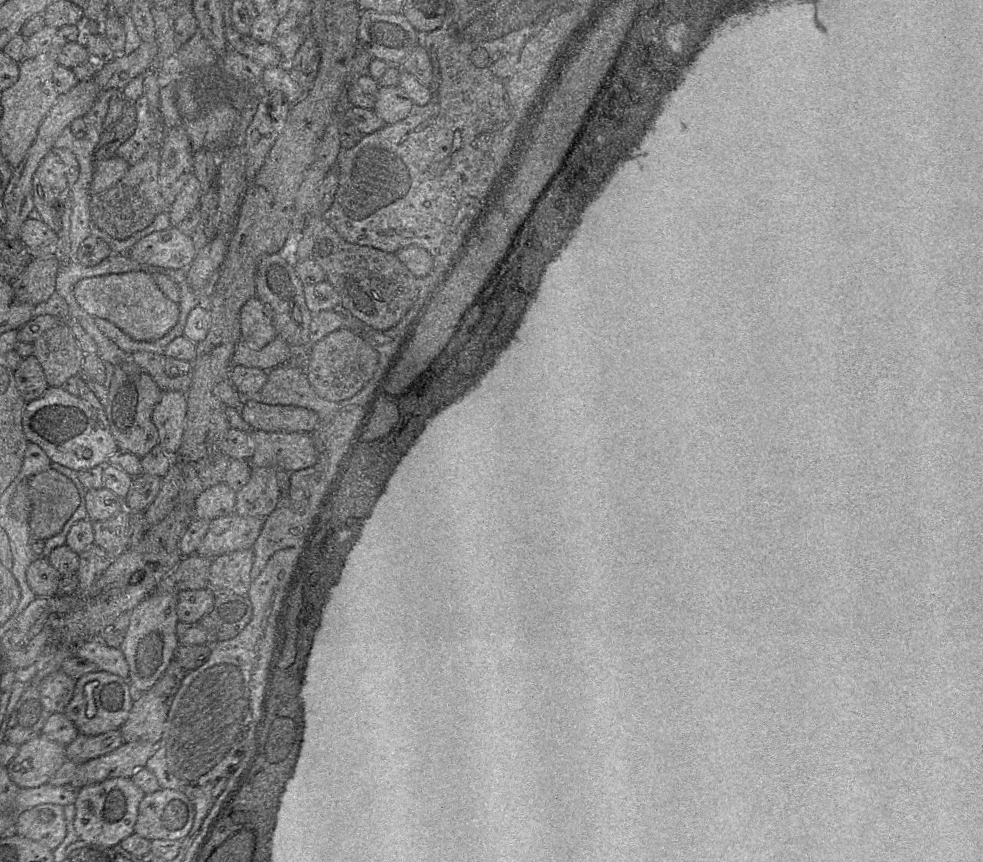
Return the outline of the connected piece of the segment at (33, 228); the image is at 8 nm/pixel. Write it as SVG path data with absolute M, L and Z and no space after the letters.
M28 218L21 228L20 238L29 248L33 258L55 256L56 254L58 236L42 221Z

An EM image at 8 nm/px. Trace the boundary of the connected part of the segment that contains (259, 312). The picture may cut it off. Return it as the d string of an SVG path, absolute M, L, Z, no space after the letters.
M257 296L243 305L240 328L242 340L255 349L263 348L277 336L269 311Z

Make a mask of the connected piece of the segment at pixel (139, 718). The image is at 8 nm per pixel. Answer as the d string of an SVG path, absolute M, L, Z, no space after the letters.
M172 659L161 678L148 691L141 695L136 695L136 700L132 704L129 717L120 728L125 743L146 741L157 744L160 742L173 698L186 673Z

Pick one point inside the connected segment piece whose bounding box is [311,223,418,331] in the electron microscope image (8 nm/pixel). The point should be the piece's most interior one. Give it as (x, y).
(374, 286)

